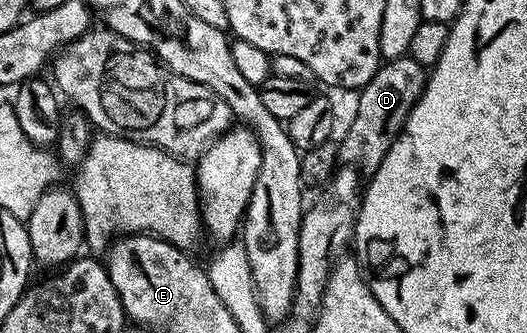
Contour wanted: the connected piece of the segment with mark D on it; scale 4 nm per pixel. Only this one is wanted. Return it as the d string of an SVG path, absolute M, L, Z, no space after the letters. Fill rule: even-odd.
M409 55L383 62L376 75L360 90L357 116L348 134L337 142L338 160L343 166L357 167L363 176L371 177L379 169L391 143L403 129L412 107L426 86L427 68Z

